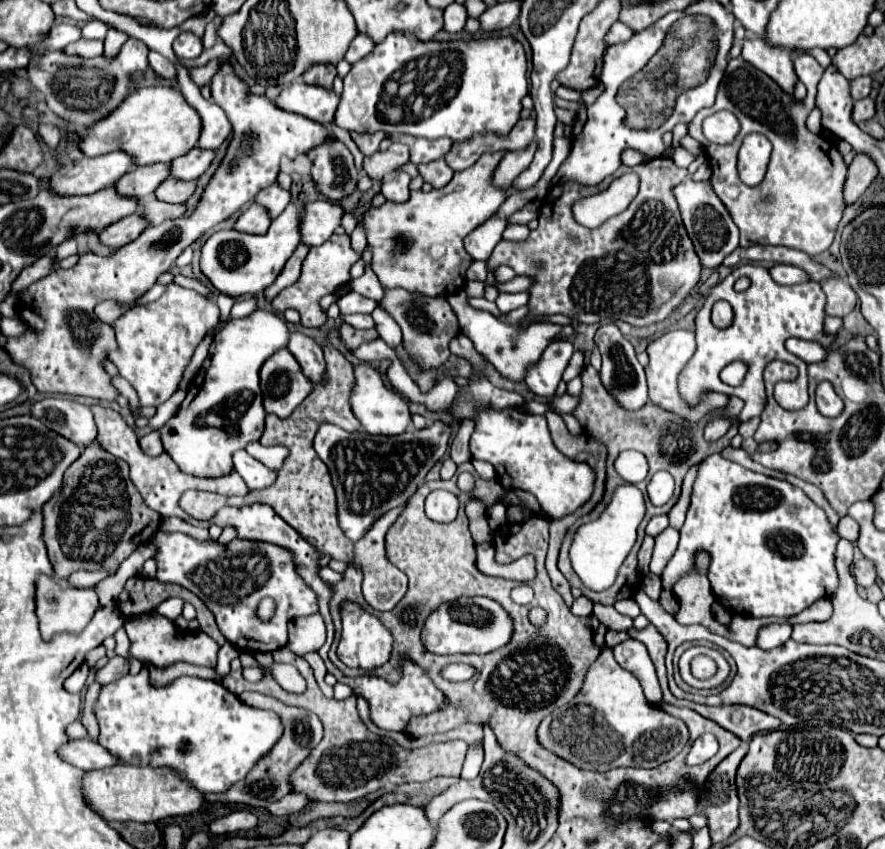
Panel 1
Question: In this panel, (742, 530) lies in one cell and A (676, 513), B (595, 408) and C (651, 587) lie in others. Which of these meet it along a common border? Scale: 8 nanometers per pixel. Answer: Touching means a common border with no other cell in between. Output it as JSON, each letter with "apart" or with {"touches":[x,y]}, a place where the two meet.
{"A":{"touches":[690,497]},"B":{"touches":[707,456]},"C":{"touches":[661,582]}}

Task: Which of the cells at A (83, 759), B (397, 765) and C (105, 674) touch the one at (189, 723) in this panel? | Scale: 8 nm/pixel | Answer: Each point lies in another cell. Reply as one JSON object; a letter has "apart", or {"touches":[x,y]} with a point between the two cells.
{"A":{"touches":[108,751]},"B":{"touches":[228,689]},"C":{"touches":[114,680]}}

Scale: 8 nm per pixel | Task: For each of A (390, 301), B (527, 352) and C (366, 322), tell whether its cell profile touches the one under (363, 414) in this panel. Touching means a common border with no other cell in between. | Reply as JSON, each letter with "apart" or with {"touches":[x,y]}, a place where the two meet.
{"A":"apart","B":"apart","C":"apart"}

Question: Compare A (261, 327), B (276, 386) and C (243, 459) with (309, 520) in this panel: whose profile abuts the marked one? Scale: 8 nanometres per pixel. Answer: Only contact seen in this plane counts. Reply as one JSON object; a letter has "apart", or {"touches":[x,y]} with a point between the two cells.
{"A":{"touches":[264,427]},"B":{"touches":[295,407]},"C":{"touches":[269,485]}}

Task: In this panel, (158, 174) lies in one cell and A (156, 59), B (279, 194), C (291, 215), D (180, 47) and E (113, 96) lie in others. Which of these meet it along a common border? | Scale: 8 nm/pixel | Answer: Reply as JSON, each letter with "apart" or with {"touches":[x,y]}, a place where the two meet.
{"A":"apart","B":"apart","C":"apart","D":"apart","E":"apart"}

